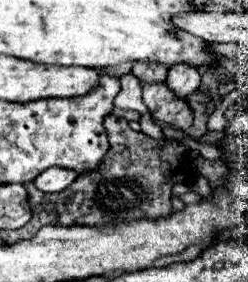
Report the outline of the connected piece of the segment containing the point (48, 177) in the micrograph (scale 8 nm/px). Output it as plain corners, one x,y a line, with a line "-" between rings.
48,168
34,178
34,184
42,192
62,192
66,186
72,184
74,178
74,172
66,172
66,168

